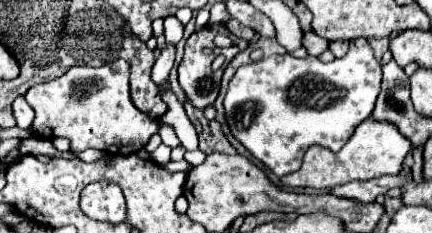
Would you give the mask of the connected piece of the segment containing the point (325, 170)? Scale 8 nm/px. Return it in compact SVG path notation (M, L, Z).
M369 117L355 129L355 135L345 143L339 153L317 145L309 147L303 157L301 169L281 177L281 183L285 187L313 187L329 191L335 185L343 185L355 179L365 181L381 175L399 175L403 169L403 161L411 149L411 141L403 137L403 133L395 125L389 125L389 121L373 121L373 117Z

